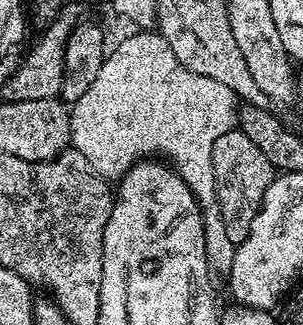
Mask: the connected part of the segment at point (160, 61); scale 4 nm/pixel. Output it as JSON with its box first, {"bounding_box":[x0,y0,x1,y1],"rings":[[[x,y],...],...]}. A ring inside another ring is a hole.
{"bounding_box":[70,30,236,277],"rings":[[[138,30],[135,36],[126,36],[118,45],[109,49],[104,66],[100,66],[100,74],[96,74],[96,82],[92,82],[92,86],[88,86],[88,91],[84,93],[84,98],[80,98],[70,108],[70,144],[73,151],[80,153],[88,162],[88,166],[98,176],[107,182],[117,181],[127,170],[134,164],[139,163],[143,158],[165,158],[169,167],[173,168],[187,186],[192,190],[192,194],[196,198],[196,202],[202,211],[202,221],[204,222],[204,242],[206,243],[206,261],[210,267],[211,273],[215,277],[229,277],[232,270],[232,258],[234,257],[235,245],[228,239],[228,234],[224,231],[224,220],[220,218],[220,208],[218,199],[216,198],[216,178],[212,170],[212,146],[216,142],[216,138],[220,138],[220,134],[231,131],[236,124],[236,103],[234,104],[235,89],[231,85],[223,82],[221,79],[214,80],[213,75],[201,76],[195,72],[189,72],[176,58],[176,54],[172,54],[172,46],[168,46],[168,42],[156,30]]]}

